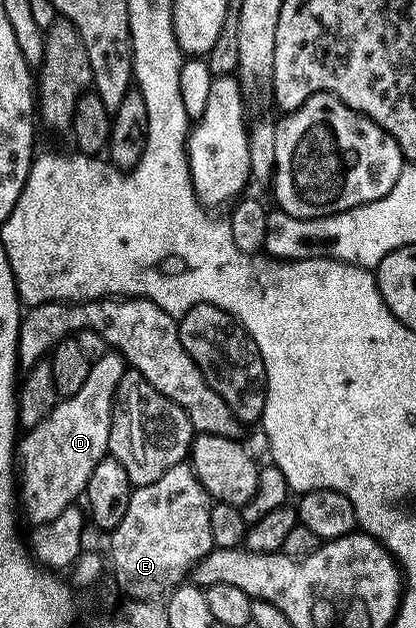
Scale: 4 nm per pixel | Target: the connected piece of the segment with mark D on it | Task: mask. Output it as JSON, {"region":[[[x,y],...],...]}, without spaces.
{"region":[[[113,351],[92,361],[84,387],[76,395],[61,398],[56,408],[21,438],[20,509],[25,520],[27,517],[34,525],[48,523],[85,494],[88,475],[108,456],[114,392],[127,368],[122,354]]]}

